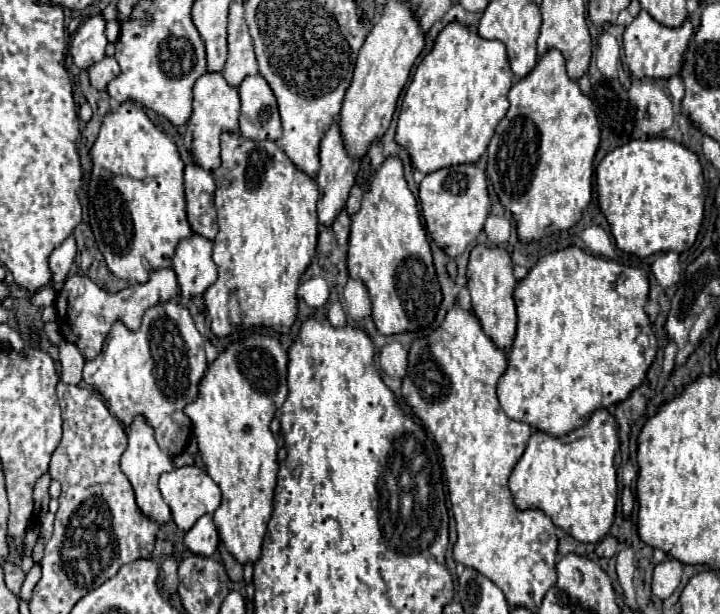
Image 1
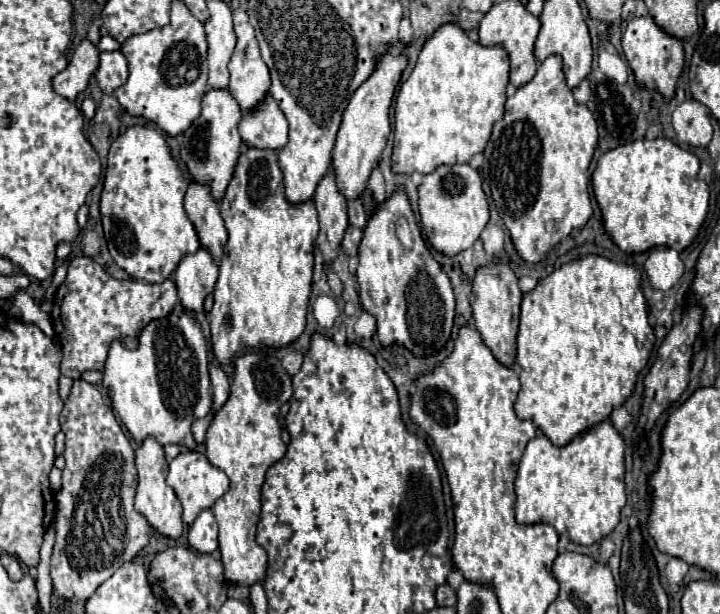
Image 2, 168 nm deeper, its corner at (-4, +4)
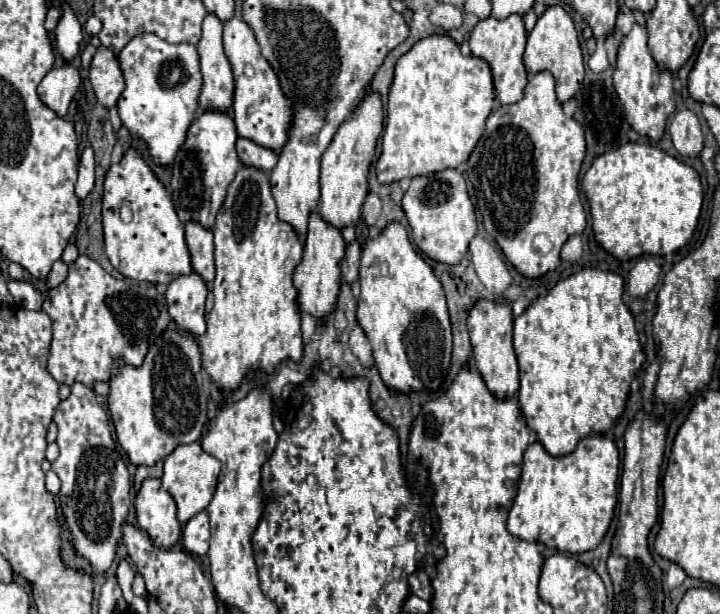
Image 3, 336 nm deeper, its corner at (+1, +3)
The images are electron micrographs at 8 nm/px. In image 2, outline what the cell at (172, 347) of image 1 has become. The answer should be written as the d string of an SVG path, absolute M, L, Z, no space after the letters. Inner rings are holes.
M175 309L163 319L151 321L141 331L135 349L127 349L115 339L103 369L103 387L111 397L113 409L137 443L151 435L161 445L175 443L195 449L197 443L191 435L195 407L197 419L209 415L213 407L213 391L207 371L205 337L193 313Z

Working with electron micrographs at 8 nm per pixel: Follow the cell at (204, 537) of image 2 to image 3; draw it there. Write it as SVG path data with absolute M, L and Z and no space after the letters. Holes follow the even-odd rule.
M200 512L186 522L184 532L182 532L182 544L186 552L194 556L204 556L208 552L208 540L210 540L208 514Z

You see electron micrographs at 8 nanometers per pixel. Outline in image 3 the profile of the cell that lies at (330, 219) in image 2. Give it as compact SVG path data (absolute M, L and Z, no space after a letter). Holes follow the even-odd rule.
M316 212L310 216L310 226L308 226L308 240L304 246L304 258L298 264L294 272L294 286L298 290L298 310L300 314L310 314L312 318L326 318L334 312L336 300L340 294L340 262L344 258L344 240L338 228L326 224Z

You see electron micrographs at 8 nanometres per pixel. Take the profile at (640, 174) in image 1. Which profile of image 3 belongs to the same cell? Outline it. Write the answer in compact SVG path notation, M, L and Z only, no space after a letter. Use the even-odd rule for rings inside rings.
M624 144L618 150L598 156L584 174L582 190L588 198L596 242L620 262L642 254L666 256L686 246L696 230L702 206L702 186L696 170L650 144Z

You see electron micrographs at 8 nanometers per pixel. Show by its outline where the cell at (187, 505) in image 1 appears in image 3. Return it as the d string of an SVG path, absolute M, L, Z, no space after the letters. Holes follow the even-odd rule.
M190 442L176 446L166 458L164 458L164 476L162 476L162 486L172 494L172 498L178 504L178 522L186 524L192 516L202 512L208 502L212 500L212 492L216 486L216 480L220 476L222 464L218 458L206 454L200 446L200 442Z

